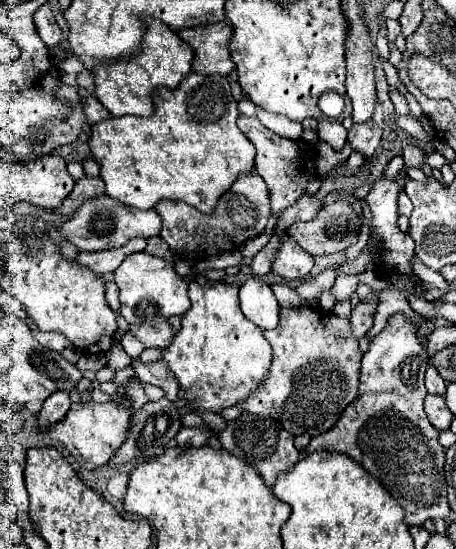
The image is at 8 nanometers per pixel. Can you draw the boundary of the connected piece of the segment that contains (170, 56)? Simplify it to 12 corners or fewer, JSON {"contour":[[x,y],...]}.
{"contour":[[159,20],[141,52],[97,66],[111,116],[151,116],[157,88],[177,90],[195,52]]}

